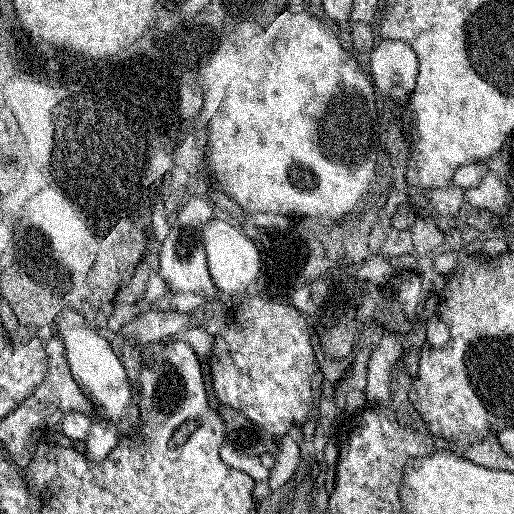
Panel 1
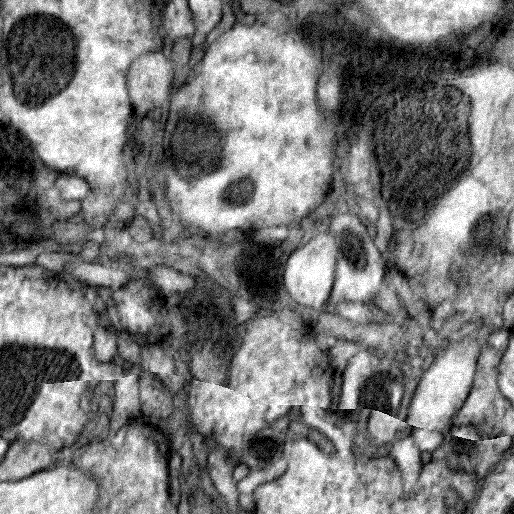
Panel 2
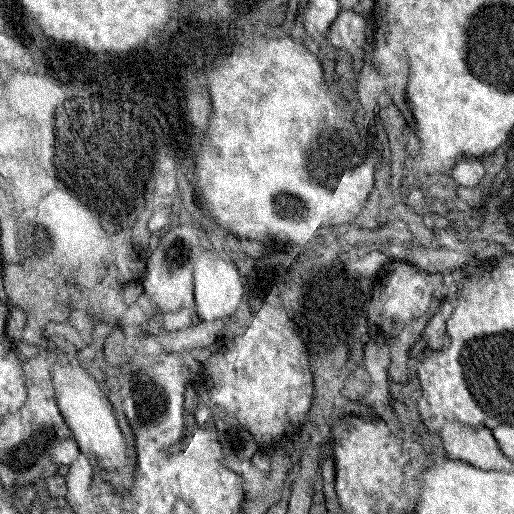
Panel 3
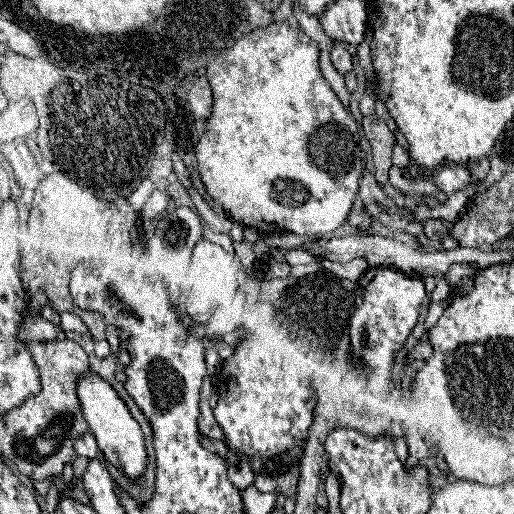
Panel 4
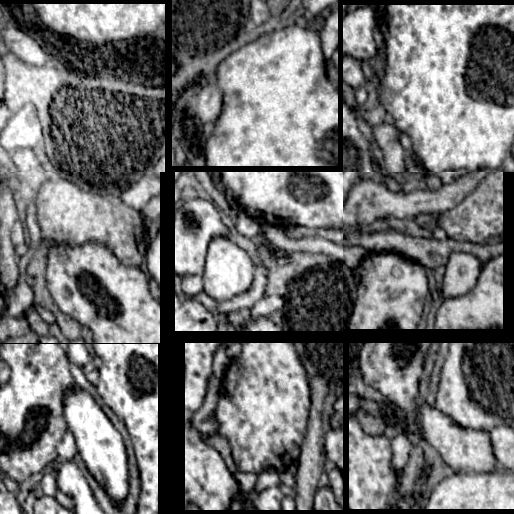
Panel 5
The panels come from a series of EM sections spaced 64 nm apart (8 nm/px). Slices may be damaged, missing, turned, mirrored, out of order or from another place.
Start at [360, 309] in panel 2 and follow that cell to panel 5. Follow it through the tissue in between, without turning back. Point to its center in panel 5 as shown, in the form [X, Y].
[192, 285]

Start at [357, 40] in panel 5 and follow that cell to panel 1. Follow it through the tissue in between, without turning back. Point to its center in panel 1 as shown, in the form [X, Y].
[365, 6]

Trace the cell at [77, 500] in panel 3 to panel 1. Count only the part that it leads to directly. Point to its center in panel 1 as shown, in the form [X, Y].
[102, 437]

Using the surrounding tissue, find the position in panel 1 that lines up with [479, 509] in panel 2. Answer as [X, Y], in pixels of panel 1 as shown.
[26, 498]

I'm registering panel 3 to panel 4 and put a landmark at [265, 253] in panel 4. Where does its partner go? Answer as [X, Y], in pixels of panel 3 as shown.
[268, 269]

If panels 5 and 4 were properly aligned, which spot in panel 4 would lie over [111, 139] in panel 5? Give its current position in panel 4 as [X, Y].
[108, 132]

